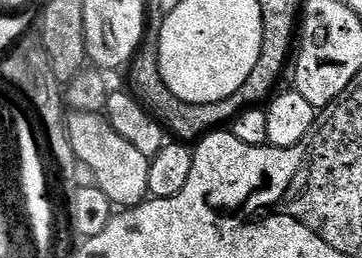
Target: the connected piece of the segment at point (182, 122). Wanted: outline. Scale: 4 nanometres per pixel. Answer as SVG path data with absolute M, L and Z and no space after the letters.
M275 22L275 26L271 26L271 34L263 34L261 56L257 60L257 68L253 68L253 72L249 72L249 80L245 80L245 84L241 84L241 88L237 88L237 92L233 92L231 98L217 100L213 104L205 104L204 106L190 106L188 102L173 96L173 92L169 92L169 88L163 83L163 77L159 70L156 74L139 74L139 78L143 78L143 82L147 82L147 86L129 86L130 93L134 94L140 102L149 104L155 117L163 123L170 133L171 130L175 133L172 135L176 139L191 140L187 138L192 138L192 140L198 140L203 135L212 133L216 128L227 124L223 122L229 121L238 110L243 110L246 106L253 105L254 102L261 101L260 103L262 103L272 97L273 91L276 89L274 86L278 84L283 69L286 66L288 69L289 59L293 54L293 42L283 42L283 38L279 38L279 30L287 30L287 22Z

